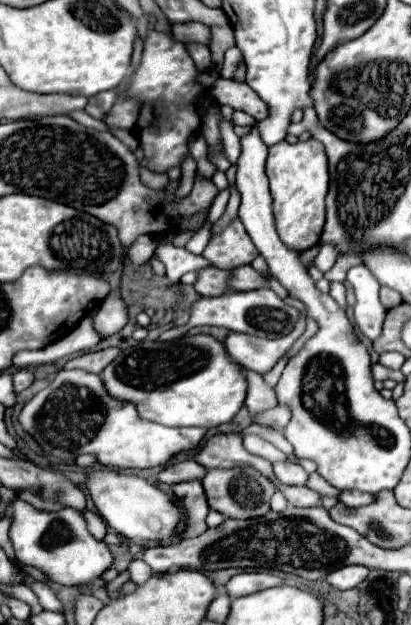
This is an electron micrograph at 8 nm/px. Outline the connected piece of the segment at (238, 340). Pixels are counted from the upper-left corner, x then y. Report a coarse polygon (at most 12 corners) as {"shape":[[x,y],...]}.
{"shape":[[306,316],[286,338],[228,332],[224,346],[234,362],[264,374],[304,332]]}

